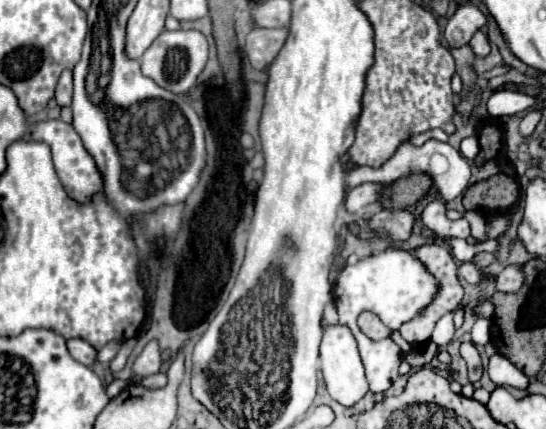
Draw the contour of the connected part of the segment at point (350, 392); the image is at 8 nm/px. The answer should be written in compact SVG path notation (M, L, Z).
M342 324L328 326L324 330L319 352L320 360L322 360L322 374L324 374L324 382L328 386L330 396L344 406L356 404L368 392L368 382L364 378L364 366L360 362L358 346L356 346L356 340L354 340L350 328L346 328Z

